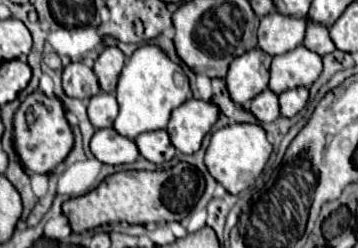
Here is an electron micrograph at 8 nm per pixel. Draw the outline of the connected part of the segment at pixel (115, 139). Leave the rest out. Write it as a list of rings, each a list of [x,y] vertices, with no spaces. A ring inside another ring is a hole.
[[[98,129],[90,141],[90,151],[98,161],[108,165],[134,163],[140,157],[134,141],[122,137],[114,129]]]

